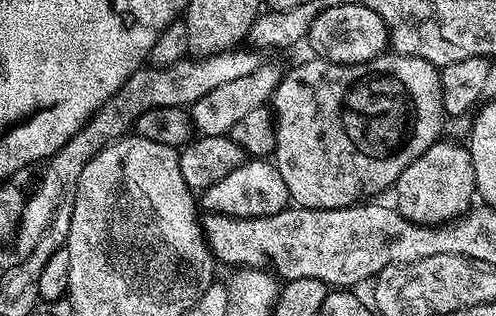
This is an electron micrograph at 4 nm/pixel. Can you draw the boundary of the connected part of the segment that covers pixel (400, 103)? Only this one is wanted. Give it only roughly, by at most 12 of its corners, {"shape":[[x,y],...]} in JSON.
{"shape":[[312,59],[271,98],[294,206],[396,186],[439,139],[441,69]]}

